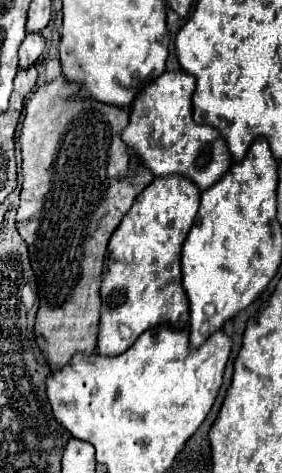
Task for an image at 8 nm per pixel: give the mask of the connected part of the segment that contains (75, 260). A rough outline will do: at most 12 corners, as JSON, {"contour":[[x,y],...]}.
{"contour":[[39,86],[17,230],[51,368],[95,352],[107,242],[153,180],[129,110]]}

